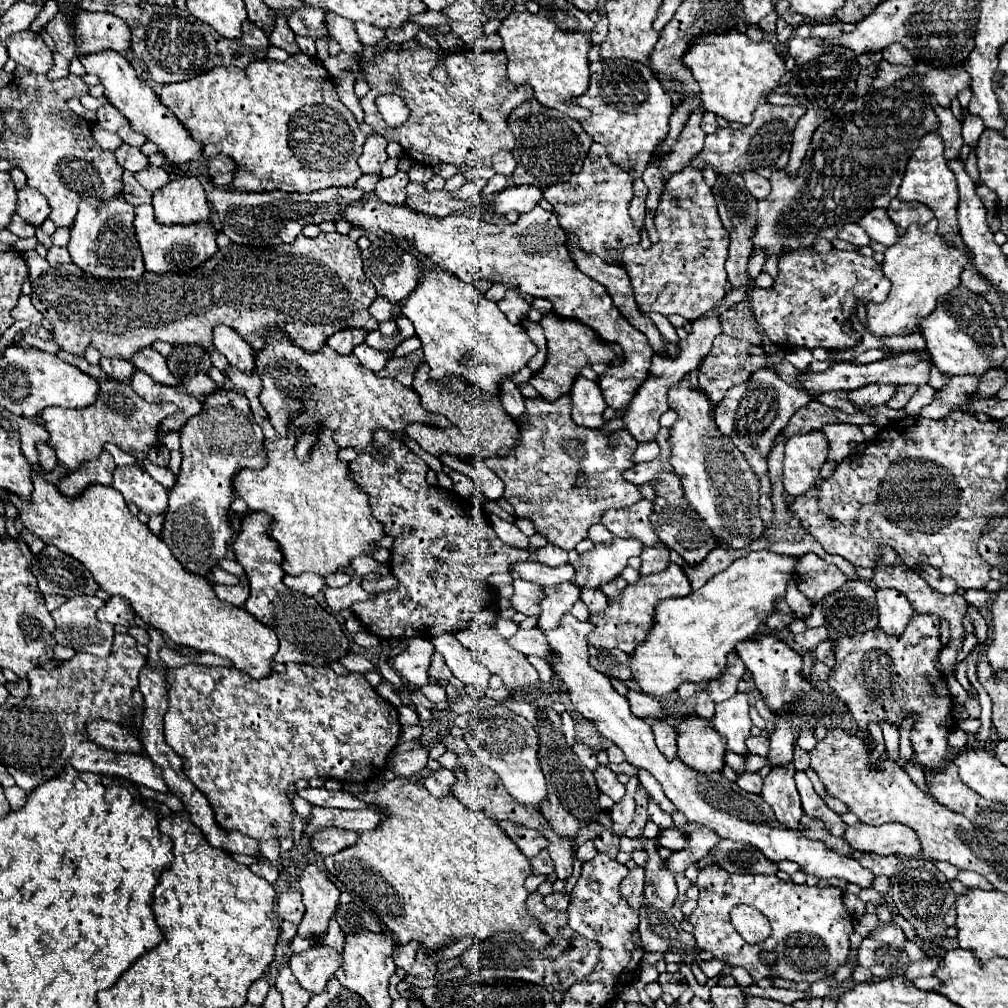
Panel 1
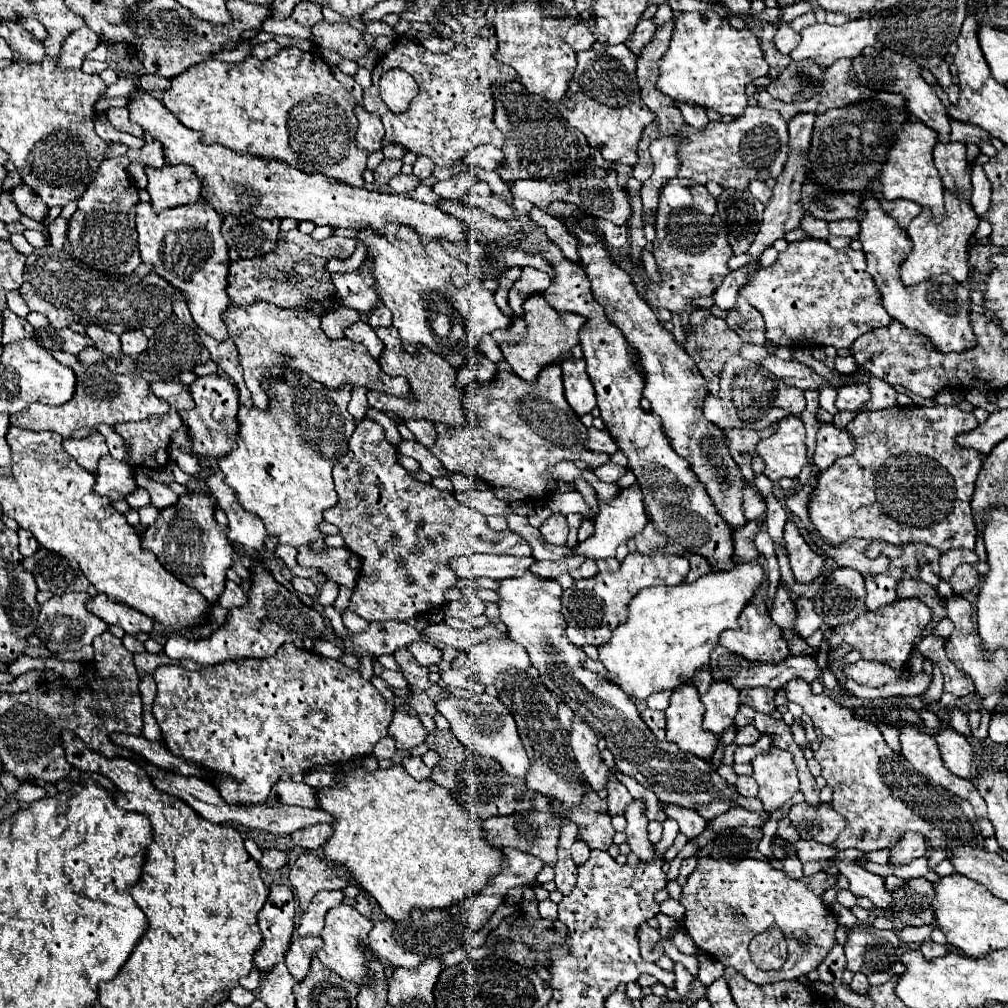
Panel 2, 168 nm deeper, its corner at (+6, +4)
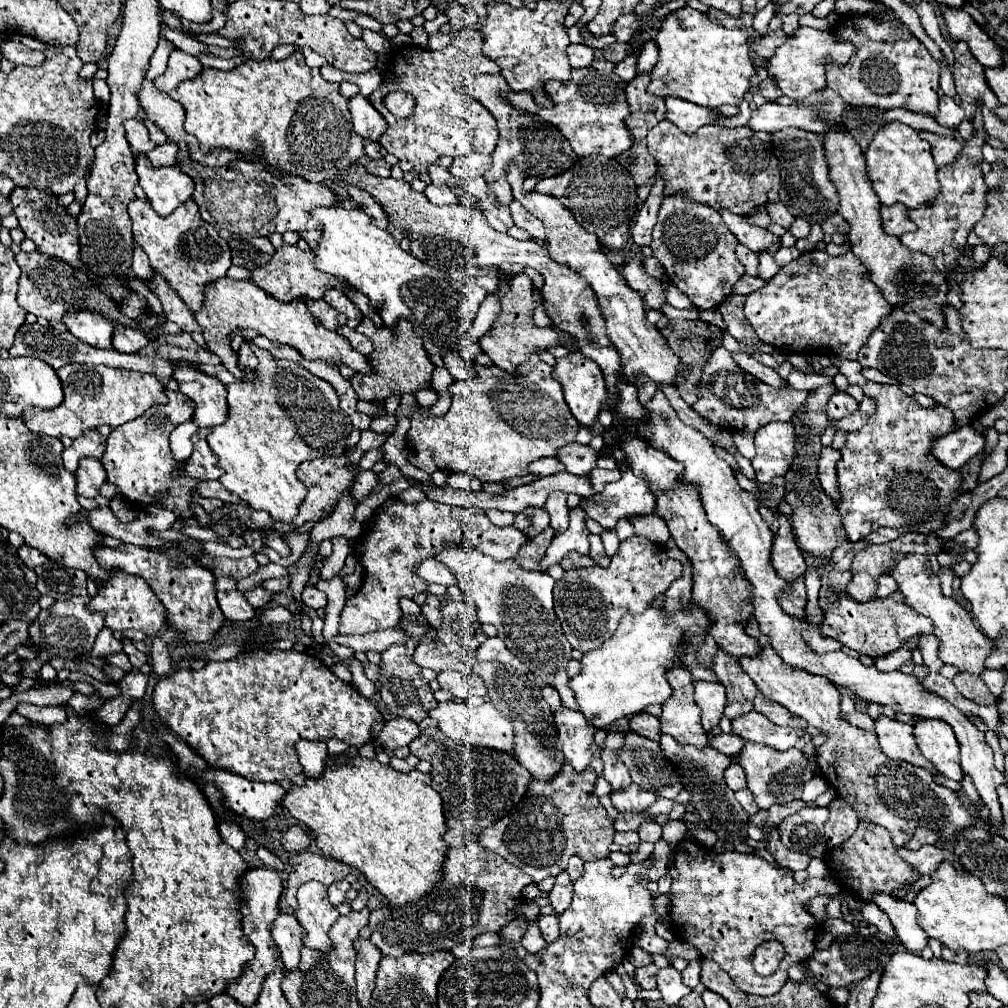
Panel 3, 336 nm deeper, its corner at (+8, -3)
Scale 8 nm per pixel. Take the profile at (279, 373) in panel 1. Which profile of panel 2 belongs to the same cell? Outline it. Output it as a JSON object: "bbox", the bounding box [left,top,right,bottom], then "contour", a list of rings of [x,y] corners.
{"bbox":[224,299,412,411],"contour":[[[322,299],[322,312],[298,311],[298,309],[278,309],[276,305],[270,305],[266,301],[260,301],[258,305],[250,305],[246,309],[234,309],[232,305],[224,313],[224,321],[228,325],[230,339],[238,347],[240,353],[240,365],[244,369],[244,381],[248,391],[252,391],[252,401],[256,407],[268,411],[270,395],[264,389],[264,373],[272,381],[280,379],[286,369],[294,373],[306,373],[314,381],[322,383],[328,389],[340,389],[344,385],[350,387],[366,387],[368,391],[380,391],[386,395],[398,395],[412,399],[410,383],[404,377],[390,377],[386,375],[378,361],[362,349],[362,345],[354,345],[352,341],[338,339],[330,341],[320,328],[321,317],[327,310],[334,307],[333,299]]]}

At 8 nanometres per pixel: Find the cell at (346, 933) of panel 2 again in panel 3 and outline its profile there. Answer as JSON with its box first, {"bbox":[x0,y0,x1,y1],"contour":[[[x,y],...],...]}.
{"bbox":[294,880,338,950],"contour":[[[312,880],[304,882],[298,888],[298,908],[294,910],[300,926],[306,930],[302,942],[308,948],[316,950],[330,950],[332,942],[328,938],[330,926],[338,920],[338,910],[330,904],[326,886]]]}

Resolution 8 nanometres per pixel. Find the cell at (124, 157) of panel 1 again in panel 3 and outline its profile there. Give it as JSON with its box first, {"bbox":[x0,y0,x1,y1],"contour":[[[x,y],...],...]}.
{"bbox":[148,144,178,166],"contour":[[[164,144],[156,146],[152,152],[148,152],[148,158],[154,166],[178,166],[178,144]]]}

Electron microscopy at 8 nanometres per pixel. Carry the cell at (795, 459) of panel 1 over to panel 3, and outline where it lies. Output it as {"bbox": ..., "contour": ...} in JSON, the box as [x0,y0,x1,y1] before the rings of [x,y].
{"bbox":[754,422,794,484],"contour":[[[772,422],[756,430],[754,444],[754,470],[756,480],[770,484],[772,478],[784,476],[794,460],[794,424],[792,422]]]}

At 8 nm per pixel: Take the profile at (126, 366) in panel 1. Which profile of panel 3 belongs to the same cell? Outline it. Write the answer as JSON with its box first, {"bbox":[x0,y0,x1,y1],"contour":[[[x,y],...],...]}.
{"bbox":[62,310,114,348],"contour":[[[72,310],[64,314],[62,322],[82,342],[96,348],[112,348],[114,324],[102,314],[92,312],[92,310]]]}

